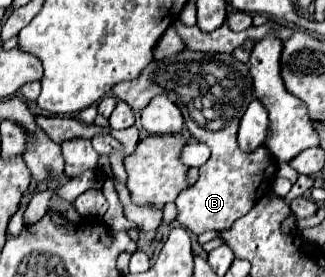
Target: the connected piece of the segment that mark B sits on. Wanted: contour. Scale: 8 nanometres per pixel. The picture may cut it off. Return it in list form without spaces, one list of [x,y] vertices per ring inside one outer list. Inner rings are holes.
[[[183,51],[175,57],[167,57],[163,61],[153,61],[143,69],[143,73],[133,81],[123,81],[113,87],[113,95],[125,103],[129,103],[131,109],[141,111],[149,105],[149,101],[157,95],[167,95],[183,113],[185,125],[197,141],[203,141],[211,149],[211,157],[205,165],[199,167],[199,179],[195,185],[183,189],[179,197],[175,199],[177,205],[177,221],[189,229],[195,235],[201,235],[205,231],[227,231],[231,225],[247,215],[251,211],[251,205],[259,201],[259,197],[267,197],[273,189],[273,181],[277,177],[277,165],[271,157],[271,153],[261,145],[259,149],[251,153],[243,153],[237,145],[237,129],[241,115],[245,113],[247,105],[253,101],[253,89],[251,89],[251,73],[245,63],[239,63],[233,59],[233,55],[205,55],[197,51]]]

